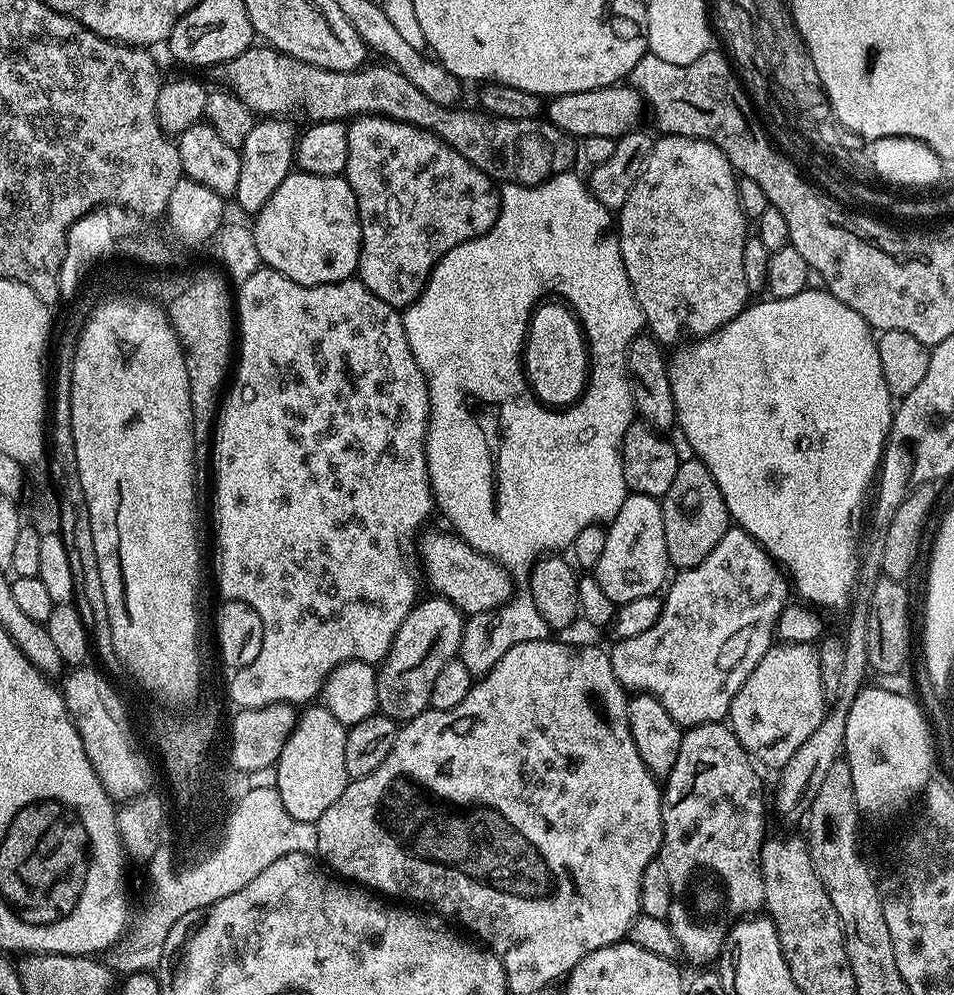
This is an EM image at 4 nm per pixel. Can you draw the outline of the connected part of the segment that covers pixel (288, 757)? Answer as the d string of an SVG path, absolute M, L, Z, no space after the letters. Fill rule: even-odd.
M308 706L296 717L292 733L286 738L280 756L276 759L274 787L282 798L282 806L298 822L315 824L342 798L342 790L350 783L346 770L346 734L348 728L323 706Z

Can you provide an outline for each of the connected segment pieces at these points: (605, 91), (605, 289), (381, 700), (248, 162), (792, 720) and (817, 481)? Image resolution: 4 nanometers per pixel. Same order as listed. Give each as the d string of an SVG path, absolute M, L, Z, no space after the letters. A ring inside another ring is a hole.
M613 86L611 88L595 88L594 90L582 90L574 94L562 94L553 96L547 101L546 119L558 130L562 130L567 136L573 138L583 138L594 135L595 137L614 136L621 137L627 132L637 131L641 127L640 119L646 116L646 105L639 92L631 86Z
M575 171L557 172L543 180L540 184L510 184L507 182L499 185L500 193L500 213L494 222L494 226L486 234L475 236L473 240L462 242L458 246L454 246L454 250L450 250L439 262L432 268L432 273L428 275L428 281L424 283L422 294L416 301L406 309L403 309L404 329L406 330L406 338L410 342L410 350L414 354L414 362L418 362L418 366L422 370L422 374L426 378L426 386L428 387L428 397L430 398L430 410L428 411L428 429L426 430L426 442L424 443L424 453L426 454L426 466L428 467L428 481L432 487L432 499L435 507L444 514L445 518L452 523L451 531L459 536L461 540L470 545L474 550L478 550L482 555L490 557L501 564L503 568L507 568L513 574L527 573L532 565L545 554L550 554L559 550L571 549L572 543L578 536L578 532L584 527L591 525L599 525L601 522L610 522L618 514L618 510L622 506L622 502L630 495L626 486L626 478L622 474L622 458L620 457L620 447L624 441L624 435L629 425L634 422L634 405L632 402L632 385L628 375L628 363L626 363L626 350L630 346L630 342L635 336L641 335L642 329L645 327L644 315L638 306L638 302L634 298L634 290L630 286L630 278L626 274L626 266L622 262L622 250L620 249L620 237L617 229L614 227L614 216L609 208L602 206L602 202L598 202L598 198L594 198L588 190L585 177L575 176ZM547 288L556 288L556 292L564 292L564 296L568 296L568 300L572 300L572 304L576 304L576 308L580 308L580 316L584 316L584 324L588 324L588 332L592 332L592 356L594 358L594 370L592 372L592 388L588 388L588 396L584 396L584 404L580 404L580 408L572 408L572 412L564 412L564 416L552 416L552 412L540 412L540 408L536 408L536 404L532 404L532 396L528 396L528 392L524 392L524 380L520 380L520 364L516 364L516 352L520 352L520 348L524 345L524 338L528 335L528 315L530 309L528 304L532 304L532 300L536 300L536 296L540 296L540 292L545 292Z
M429 595L429 600L421 599L412 607L410 614L398 626L394 642L376 668L378 682L377 707L383 715L397 722L413 720L419 712L427 712L430 707L430 690L446 662L457 659L465 613L456 608L445 596Z
M264 118L253 123L244 147L239 149L240 173L234 203L242 211L249 214L260 212L262 206L270 202L270 194L274 194L274 190L278 190L289 172L293 171L298 128L292 123L288 118Z
M780 642L769 648L754 666L750 678L746 678L742 690L734 694L726 720L753 761L769 764L776 770L818 728L825 711L817 649L811 643Z
M805 290L805 291L803 291L803 292L799 292L799 293L798 293L798 294L794 294L794 295L793 295L793 296L791 296L791 297L790 297L790 298L778 298L778 299L777 299L777 300L774 300L774 299L771 299L771 298L760 298L760 299L764 299L764 300L760 300L760 301L758 301L758 302L757 302L757 304L756 304L756 301L755 301L755 302L752 302L752 303L749 303L749 305L748 305L748 307L747 307L747 308L743 308L743 310L741 310L741 311L740 311L740 313L739 313L739 314L738 314L738 315L737 315L737 316L735 316L735 317L734 317L734 318L733 318L733 320L731 320L731 321L730 321L730 322L726 322L726 326L722 326L722 327L721 327L721 328L720 328L720 329L719 329L719 330L717 330L717 331L716 331L716 332L715 332L715 333L714 333L714 334L710 334L710 335L709 335L709 336L701 336L701 337L699 337L699 338L696 338L696 339L693 339L693 340L692 340L692 341L691 341L691 343L689 343L689 344L688 344L688 345L687 345L687 346L684 346L684 347L681 347L681 348L680 348L680 349L679 349L679 350L676 350L676 351L680 351L680 350L681 350L681 352L676 352L676 353L674 353L674 354L673 354L673 353L671 353L671 356L670 356L670 359L669 359L669 362L668 362L668 377L669 377L669 378L670 378L670 390L671 390L671 391L672 391L672 393L673 393L673 394L674 394L674 406L675 406L675 407L676 407L676 423L675 423L675 427L676 427L676 428L677 428L677 429L679 429L679 428L680 428L680 432L681 432L681 434L682 434L682 435L684 435L684 436L685 436L685 438L686 438L686 439L688 439L688 444L689 444L689 446L690 446L690 447L692 447L692 452L691 452L691 455L692 455L692 456L693 456L693 457L695 457L695 459L697 459L697 460L700 460L700 461L702 461L702 463L703 463L703 464L704 464L704 465L705 465L705 466L706 466L706 470L710 470L710 474L711 474L711 475L712 475L712 477L713 477L713 478L714 478L714 482L715 482L715 483L716 483L716 485L717 485L717 486L718 486L718 490L719 490L719 491L720 491L720 493L721 493L721 494L722 494L722 498L723 498L723 499L724 499L724 501L725 501L725 502L726 502L726 510L727 510L727 511L728 511L728 514L729 514L729 517L730 517L730 520L731 520L731 523L732 523L732 524L733 524L733 525L735 525L735 527L737 527L737 528L740 528L740 529L741 529L741 530L743 530L743 532L745 532L745 533L746 533L746 534L750 534L750 535L751 535L751 536L752 536L752 537L754 537L754 538L755 538L755 539L756 539L756 541L758 541L758 543L760 543L760 544L761 544L761 546L762 546L762 547L763 547L763 548L764 548L764 549L765 549L765 550L766 550L766 551L767 551L767 552L768 552L768 554L769 554L769 556L771 556L771 557L772 557L772 559L773 559L773 560L775 560L775 561L776 561L776 563L777 563L777 564L779 564L779 565L780 565L780 567L781 567L781 569L783 569L783 571L784 571L784 572L785 572L785 573L786 573L786 575L787 575L787 577L788 577L788 579L789 579L789 581L790 581L790 584L791 584L791 587L792 587L792 588L793 588L793 589L794 589L794 592L795 592L795 595L796 595L796 592L797 592L797 594L798 594L798 595L800 595L800 596L801 596L801 597L799 597L799 599L800 599L800 600L801 600L801 601L804 601L804 602L807 602L807 603L808 603L808 604L809 604L809 605L812 605L812 606L815 606L815 607L816 607L816 608L817 608L817 609L820 609L820 610L823 610L823 609L822 609L822 608L829 608L829 610L830 610L830 611L832 611L832 612L840 612L840 611L841 611L841 613L843 613L843 612L844 612L844 611L845 611L845 609L847 609L847 608L848 608L848 607L849 607L849 601L850 601L850 600L851 600L851 599L852 599L852 591L853 591L853 588L854 588L854 587L855 587L855 585L856 585L856 572L857 572L857 571L858 571L858 570L859 570L859 566L860 566L860 554L861 554L861 547L862 547L862 530L861 530L861 534L860 534L860 527L862 527L862 529L863 529L863 528L864 528L864 527L865 527L865 524L866 524L866 506L865 506L865 510L864 510L864 503L866 503L866 505L867 505L867 504L868 504L868 503L869 503L869 500L870 500L870 493L871 493L871 492L872 492L872 491L873 491L873 488L874 488L874 481L875 481L875 480L876 480L876 479L877 479L877 475L878 475L878 473L879 473L879 471L880 471L880 468L881 468L881 460L882 460L882 459L883 459L883 457L884 457L884 449L885 449L885 444L886 444L886 443L887 443L887 441L888 441L888 432L889 432L889 431L890 431L890 430L891 430L891 424L892 424L892 417L893 417L893 411L894 411L894 398L893 398L893 397L892 397L892 395L891 395L891 394L890 394L890 390L889 390L889 389L888 389L888 387L887 387L887 386L886 386L886 378L882 378L882 362L878 362L878 350L877 350L877 349L876 349L876 341L877 341L877 337L876 337L876 336L875 336L875 335L874 335L874 332L873 332L873 329L871 329L871 328L869 328L869 326L868 326L868 323L867 323L867 322L866 322L866 321L865 321L865 320L864 320L864 319L863 319L863 318L862 318L862 314L858 314L858 310L850 310L850 306L846 306L846 302L838 302L838 298L834 298L834 297L833 297L833 296L832 296L832 295L830 295L830 294L829 294L829 292L828 292L828 291L827 291L827 290L819 290L819 291L820 291L820 292L812 292L812 291L813 291L813 290Z

